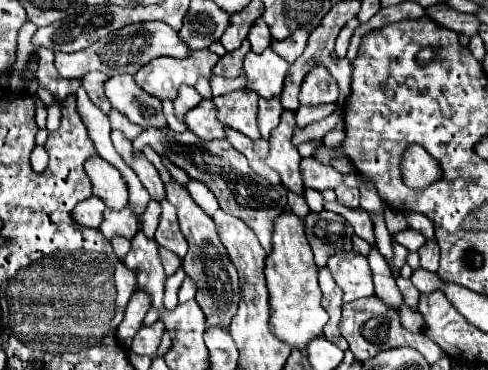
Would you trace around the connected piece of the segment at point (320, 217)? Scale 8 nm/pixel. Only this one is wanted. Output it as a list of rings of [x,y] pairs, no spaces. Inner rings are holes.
[[[332,211],[310,213],[304,219],[304,227],[318,267],[326,267],[328,259],[336,255],[336,251],[352,251],[350,239],[354,231],[342,215]]]

